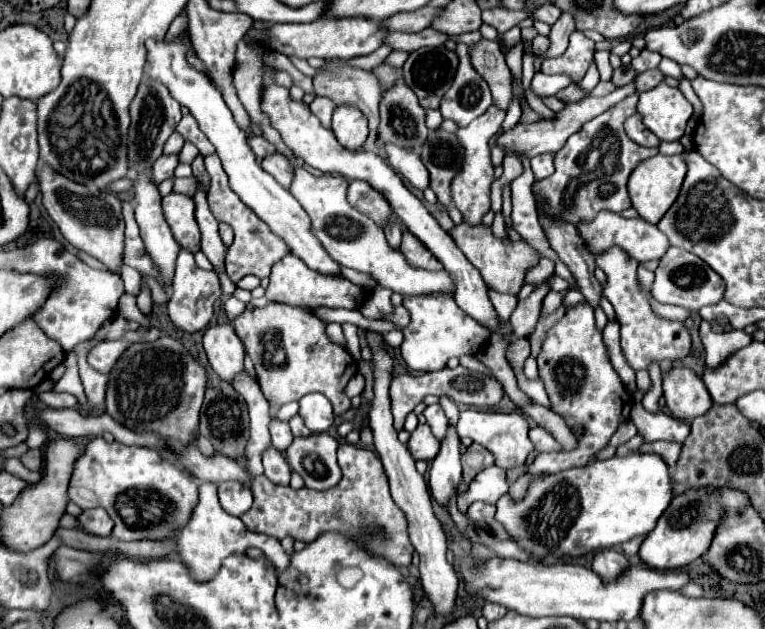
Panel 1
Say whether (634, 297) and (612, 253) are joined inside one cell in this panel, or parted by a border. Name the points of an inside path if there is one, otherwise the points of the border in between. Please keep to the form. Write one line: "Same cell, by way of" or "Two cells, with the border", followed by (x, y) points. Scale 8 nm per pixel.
Same cell, by way of (631, 278)

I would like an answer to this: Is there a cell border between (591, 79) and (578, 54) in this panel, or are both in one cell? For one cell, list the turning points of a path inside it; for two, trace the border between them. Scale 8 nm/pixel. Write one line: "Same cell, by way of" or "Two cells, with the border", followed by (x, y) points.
Two cells, with the border (578, 84), (581, 82), (581, 79), (583, 79), (583, 77), (585, 76), (585, 73), (587, 72), (589, 65), (592, 63), (592, 60), (594, 60)

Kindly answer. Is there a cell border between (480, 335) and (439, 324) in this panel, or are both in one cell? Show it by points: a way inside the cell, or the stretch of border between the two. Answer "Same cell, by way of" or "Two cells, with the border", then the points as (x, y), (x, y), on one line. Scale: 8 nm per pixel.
Same cell, by way of (457, 327)

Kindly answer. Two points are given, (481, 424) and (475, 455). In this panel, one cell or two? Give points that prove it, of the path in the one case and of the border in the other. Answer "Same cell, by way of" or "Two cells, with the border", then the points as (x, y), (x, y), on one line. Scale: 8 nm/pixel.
Two cells, with the border (473, 442), (478, 443), (479, 445), (482, 445), (486, 450), (489, 450), (495, 456), (495, 464)

